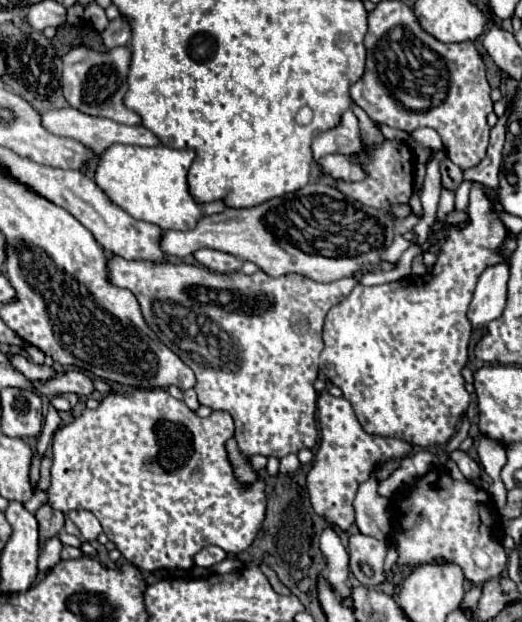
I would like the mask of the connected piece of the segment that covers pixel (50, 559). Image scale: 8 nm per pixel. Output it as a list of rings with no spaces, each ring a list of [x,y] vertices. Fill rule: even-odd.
[[[53,536],[51,540],[45,542],[43,554],[39,558],[39,572],[47,572],[61,560],[61,548],[63,548],[63,544],[61,544],[59,536]]]

